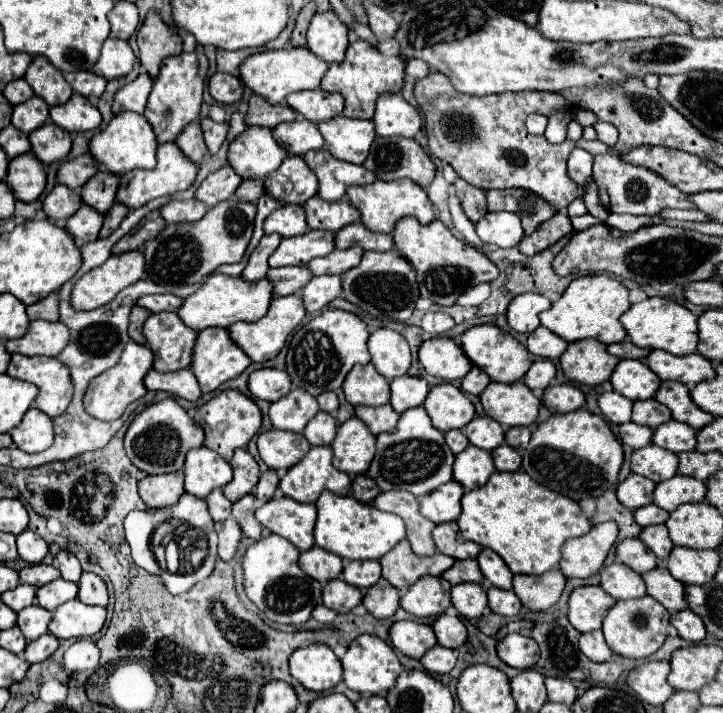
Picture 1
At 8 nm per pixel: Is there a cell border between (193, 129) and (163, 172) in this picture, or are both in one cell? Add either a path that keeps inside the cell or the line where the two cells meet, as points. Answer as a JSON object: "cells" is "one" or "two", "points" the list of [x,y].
{"cells":"two","points":[[175,143],[181,149],[182,155],[185,155],[186,159],[190,160],[190,163],[196,164],[198,167]]}

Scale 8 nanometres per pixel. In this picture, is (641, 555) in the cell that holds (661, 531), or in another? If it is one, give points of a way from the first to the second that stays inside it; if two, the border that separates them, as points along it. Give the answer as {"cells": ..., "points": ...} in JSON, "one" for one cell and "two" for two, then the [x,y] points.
{"cells":"two","points":[[639,537],[654,552],[654,555],[657,556],[658,561],[660,563]]}

